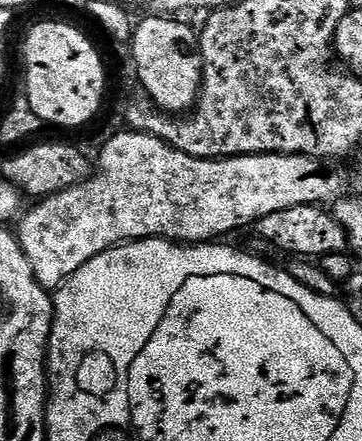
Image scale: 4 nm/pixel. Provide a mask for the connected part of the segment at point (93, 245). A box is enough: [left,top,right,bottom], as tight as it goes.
[16,129,346,289]

